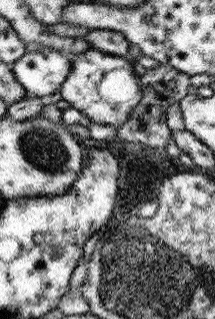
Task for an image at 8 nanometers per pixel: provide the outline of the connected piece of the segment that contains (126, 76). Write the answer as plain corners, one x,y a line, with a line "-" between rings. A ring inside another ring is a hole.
93,48
75,53
69,73
58,89
61,100
81,112
89,121
117,129
127,121
129,112
138,105
142,96
139,76
133,72
132,66
133,63
126,57
101,53

